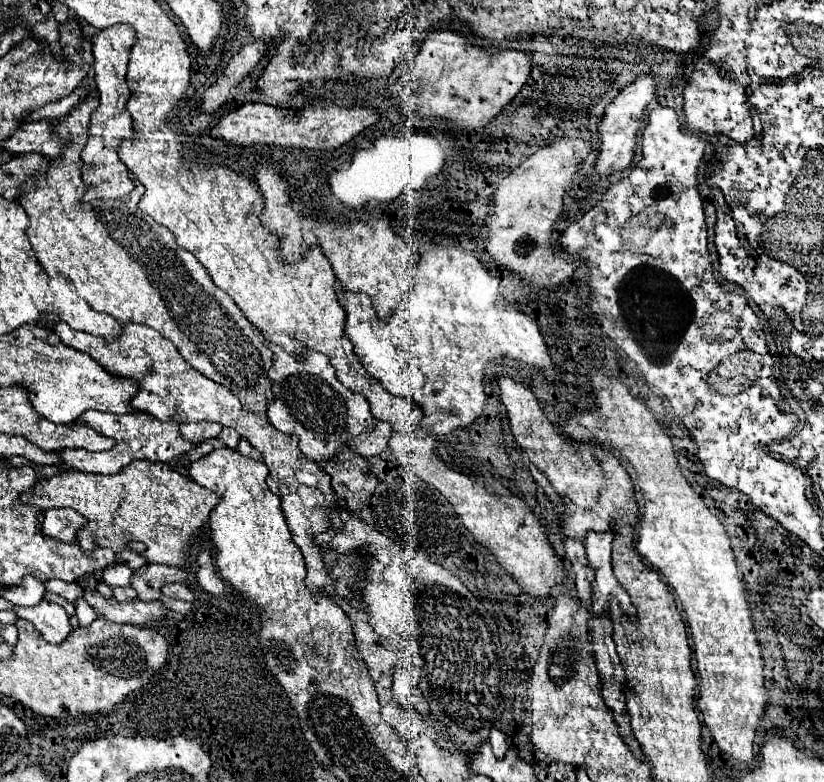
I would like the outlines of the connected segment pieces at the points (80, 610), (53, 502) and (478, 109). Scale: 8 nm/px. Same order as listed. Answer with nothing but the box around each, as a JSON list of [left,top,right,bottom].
[[73,598,97,626],[19,460,219,566],[389,30,531,132]]

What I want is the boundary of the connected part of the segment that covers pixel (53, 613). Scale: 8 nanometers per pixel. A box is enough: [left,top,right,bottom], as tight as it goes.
[13,600,71,644]

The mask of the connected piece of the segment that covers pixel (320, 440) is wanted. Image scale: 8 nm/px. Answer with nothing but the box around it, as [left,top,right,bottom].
[265,342,373,462]

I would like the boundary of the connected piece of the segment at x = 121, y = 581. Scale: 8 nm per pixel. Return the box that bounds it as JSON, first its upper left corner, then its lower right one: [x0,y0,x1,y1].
[103,564,133,586]

